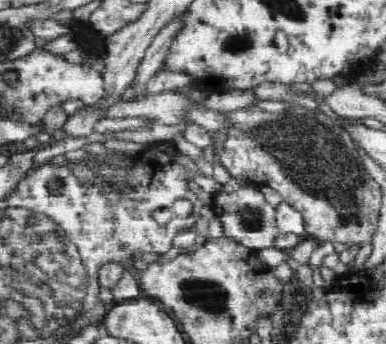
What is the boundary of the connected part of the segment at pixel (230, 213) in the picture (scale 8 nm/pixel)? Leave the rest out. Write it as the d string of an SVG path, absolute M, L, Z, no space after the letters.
M250 184L246 187L241 186L233 193L226 193L223 189L214 194L211 207L222 223L225 236L257 251L267 247L274 247L275 239L280 234L276 224L275 207L267 202L260 189L254 188Z

